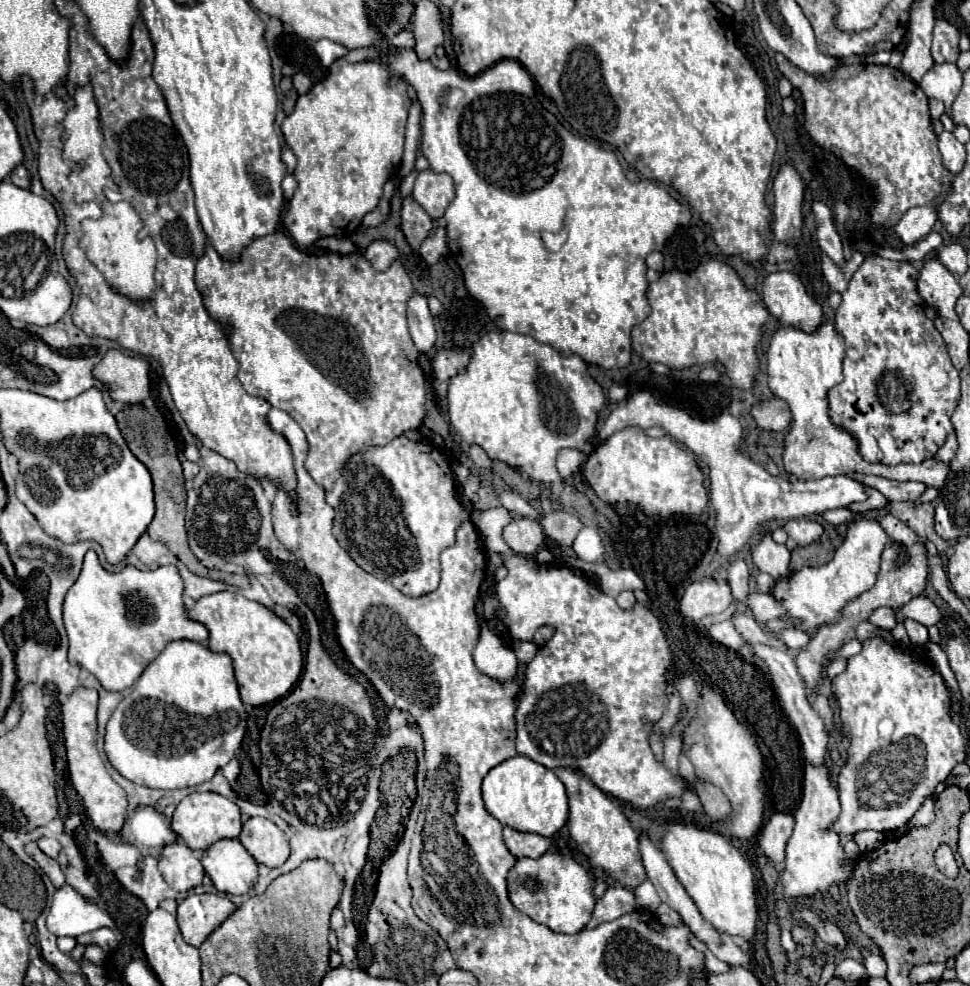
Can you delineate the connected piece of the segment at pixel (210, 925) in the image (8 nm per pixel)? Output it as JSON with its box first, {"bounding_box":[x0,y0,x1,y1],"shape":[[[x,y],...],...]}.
{"bounding_box":[177,893,235,947],"shape":[[[189,893],[177,905],[177,923],[185,943],[199,947],[235,909],[223,895]]]}

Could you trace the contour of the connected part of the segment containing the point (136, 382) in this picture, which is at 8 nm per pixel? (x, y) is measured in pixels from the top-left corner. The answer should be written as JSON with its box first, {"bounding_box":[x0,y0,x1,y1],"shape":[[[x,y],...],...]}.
{"bounding_box":[93,349,149,403],"shape":[[[109,349],[93,375],[109,387],[109,395],[121,403],[141,403],[149,397],[149,363],[139,355]]]}

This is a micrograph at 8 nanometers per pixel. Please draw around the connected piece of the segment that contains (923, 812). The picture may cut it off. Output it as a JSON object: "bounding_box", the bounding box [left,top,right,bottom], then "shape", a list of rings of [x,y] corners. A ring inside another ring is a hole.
{"bounding_box":[909,795,935,827],"shape":[[[931,795],[929,799],[923,803],[923,807],[915,813],[915,817],[909,821],[909,825],[911,825],[911,827],[923,827],[923,825],[929,825],[935,818],[934,805],[935,800]]]}

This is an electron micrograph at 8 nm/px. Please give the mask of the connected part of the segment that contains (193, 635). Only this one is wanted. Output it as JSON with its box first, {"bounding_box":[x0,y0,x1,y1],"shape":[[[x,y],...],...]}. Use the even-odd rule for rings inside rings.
{"bounding_box":[63,551,209,691],"shape":[[[87,551],[81,575],[65,595],[63,619],[69,635],[69,661],[85,667],[107,691],[125,691],[133,687],[145,667],[167,647],[167,643],[189,639],[205,645],[209,639],[209,631],[201,623],[191,621],[183,607],[183,581],[173,565],[153,571],[125,567],[119,573],[109,573],[99,565],[95,551]]]}

